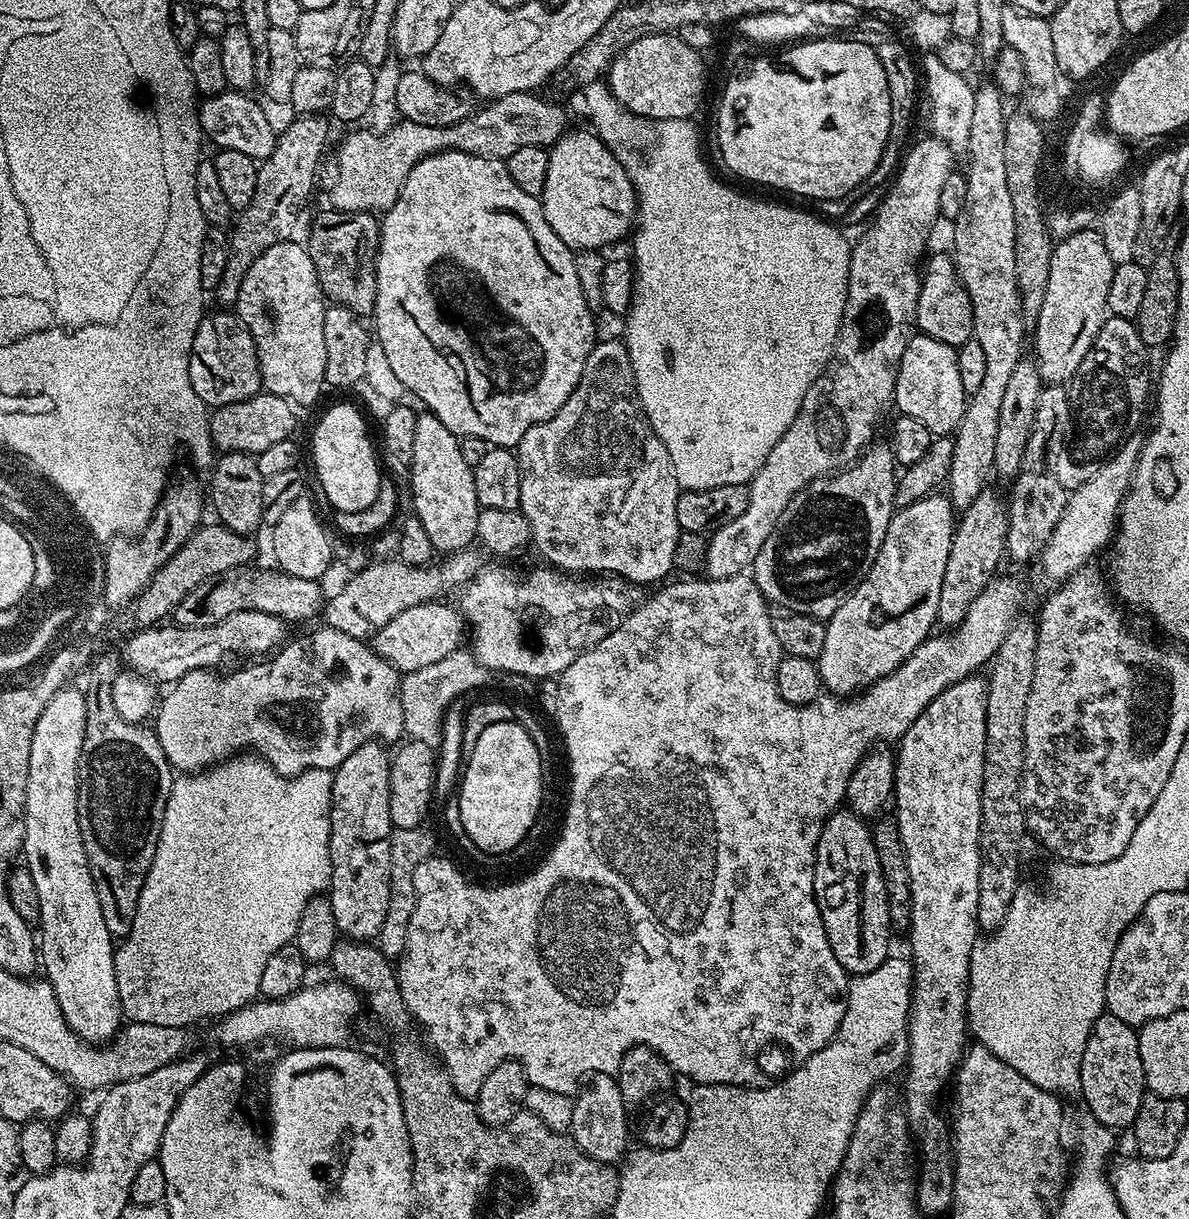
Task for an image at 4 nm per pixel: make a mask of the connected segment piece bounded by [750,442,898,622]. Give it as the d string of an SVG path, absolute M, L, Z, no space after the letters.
M876 442L864 449L856 463L811 480L788 503L786 510L782 510L770 538L762 542L762 550L758 550L758 558L752 563L750 575L765 601L772 606L777 604L785 613L797 612L828 621L874 566L874 558L878 558L878 550L894 515L897 479L898 468L892 458L891 443Z

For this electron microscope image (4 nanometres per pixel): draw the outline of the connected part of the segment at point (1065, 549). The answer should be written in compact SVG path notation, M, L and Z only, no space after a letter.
M1134 435L1127 440L1090 482L1082 482L1082 486L1071 489L1066 502L1066 510L1062 510L1062 518L1058 518L1058 526L1054 526L1054 534L1050 534L1050 542L1040 551L1038 565L1048 586L1059 586L1069 580L1075 572L1081 571L1089 563L1088 560L1104 543L1111 541L1116 535L1120 523L1120 508L1132 485L1132 475L1136 473L1136 463L1140 461L1142 440Z

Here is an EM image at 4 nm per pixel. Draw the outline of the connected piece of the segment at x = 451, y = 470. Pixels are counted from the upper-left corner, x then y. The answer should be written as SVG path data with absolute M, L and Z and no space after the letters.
M424 410L417 415L412 451L411 511L426 526L426 534L437 553L463 552L473 547L478 530L480 503L474 490L473 468L462 458L460 440L434 413Z

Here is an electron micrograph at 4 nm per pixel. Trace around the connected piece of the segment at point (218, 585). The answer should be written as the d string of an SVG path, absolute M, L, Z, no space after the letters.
M275 566L256 567L235 568L194 586L194 590L190 590L190 594L178 602L171 619L182 628L209 628L222 622L222 618L230 618L230 614L238 614L242 610L274 614L285 622L308 620L311 616L321 615L326 592L320 589L320 580L294 578L294 574L286 574Z

